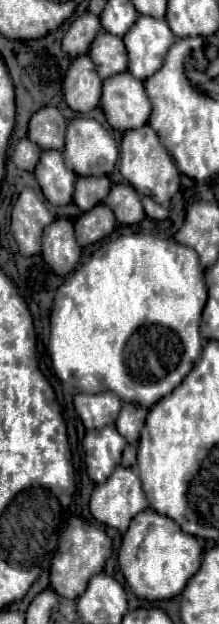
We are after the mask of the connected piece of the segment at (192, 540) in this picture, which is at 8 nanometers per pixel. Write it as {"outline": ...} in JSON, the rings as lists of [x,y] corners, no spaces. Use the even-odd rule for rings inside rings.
{"outline":[[[145,509],[133,517],[123,537],[119,549],[119,567],[127,585],[139,599],[161,601],[171,599],[183,591],[189,577],[193,577],[193,573],[197,573],[201,567],[202,554],[197,537],[183,533],[169,517],[159,515],[153,509]]]}

